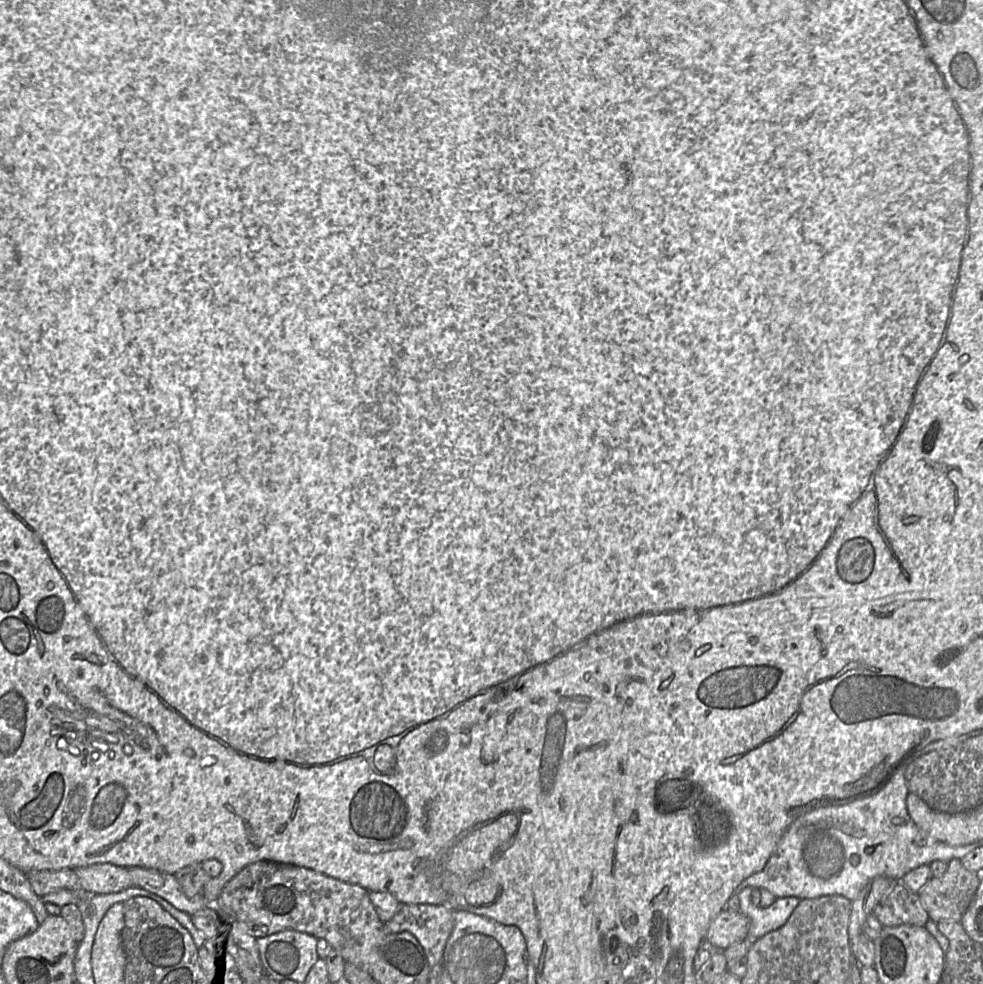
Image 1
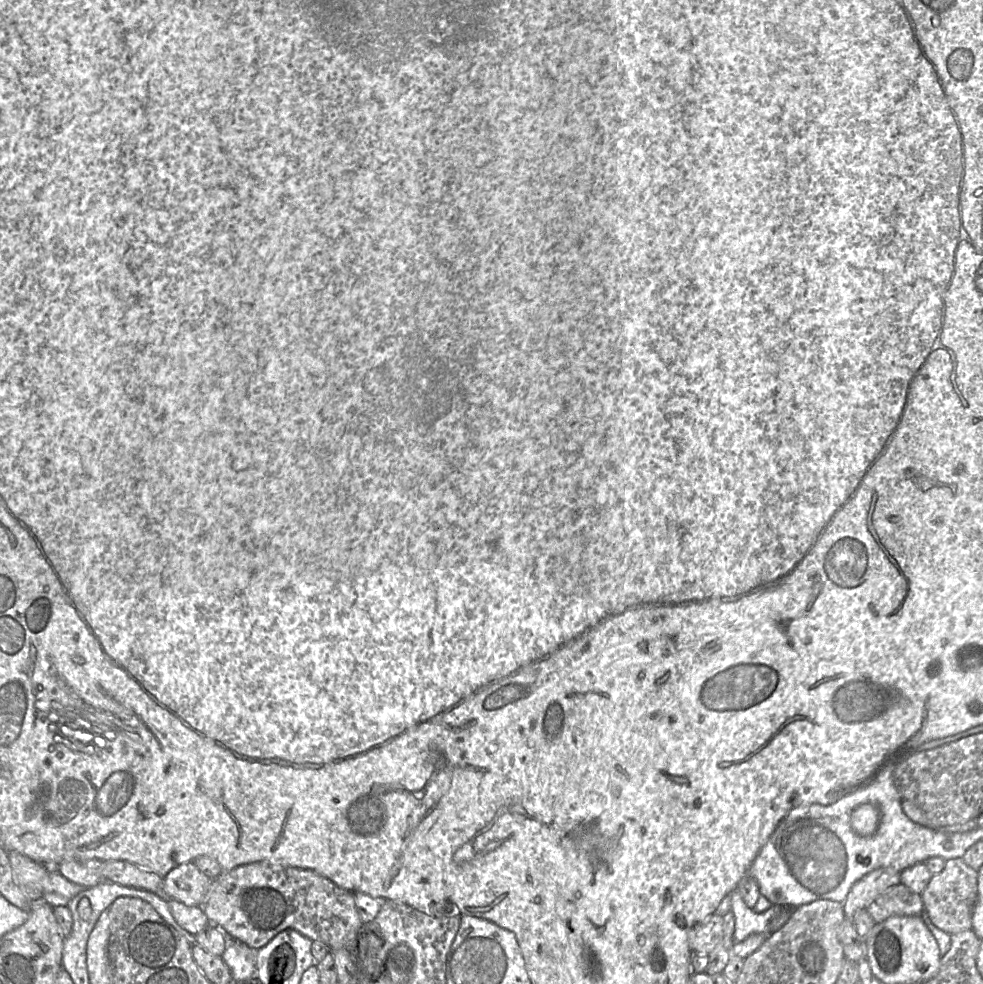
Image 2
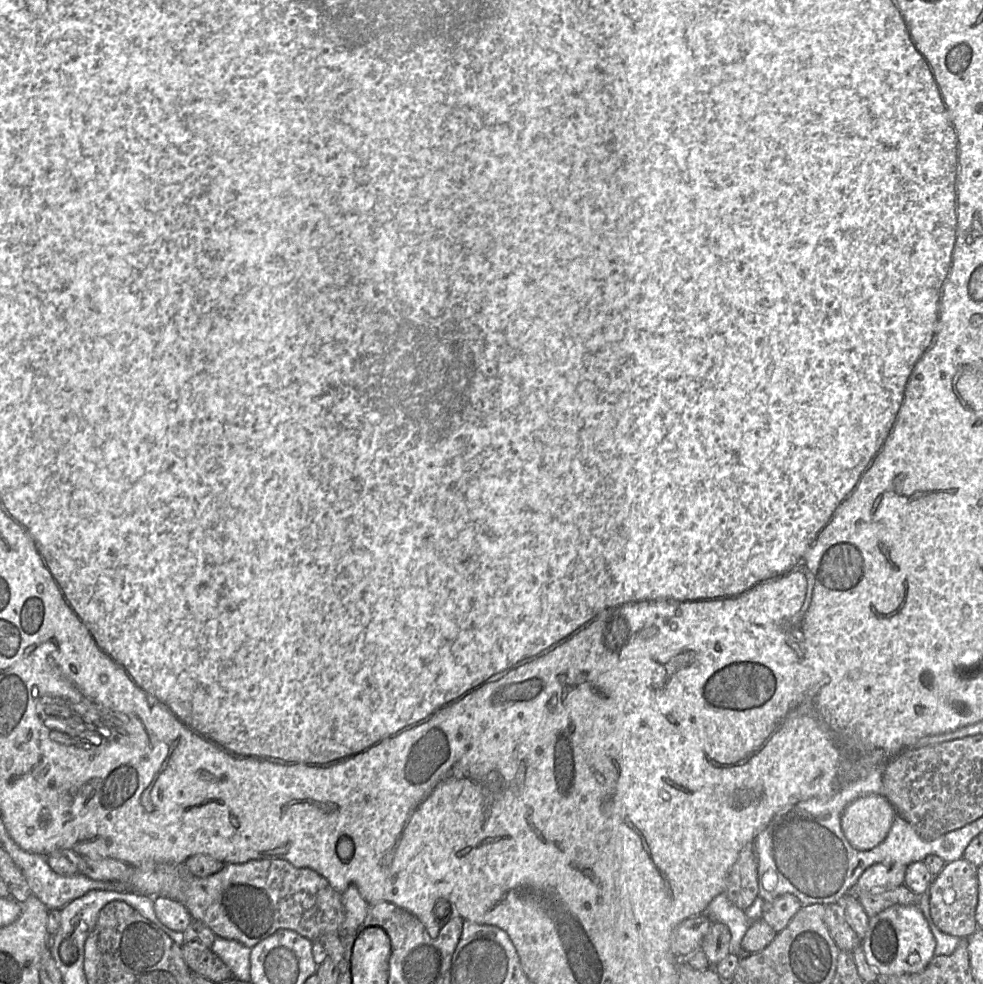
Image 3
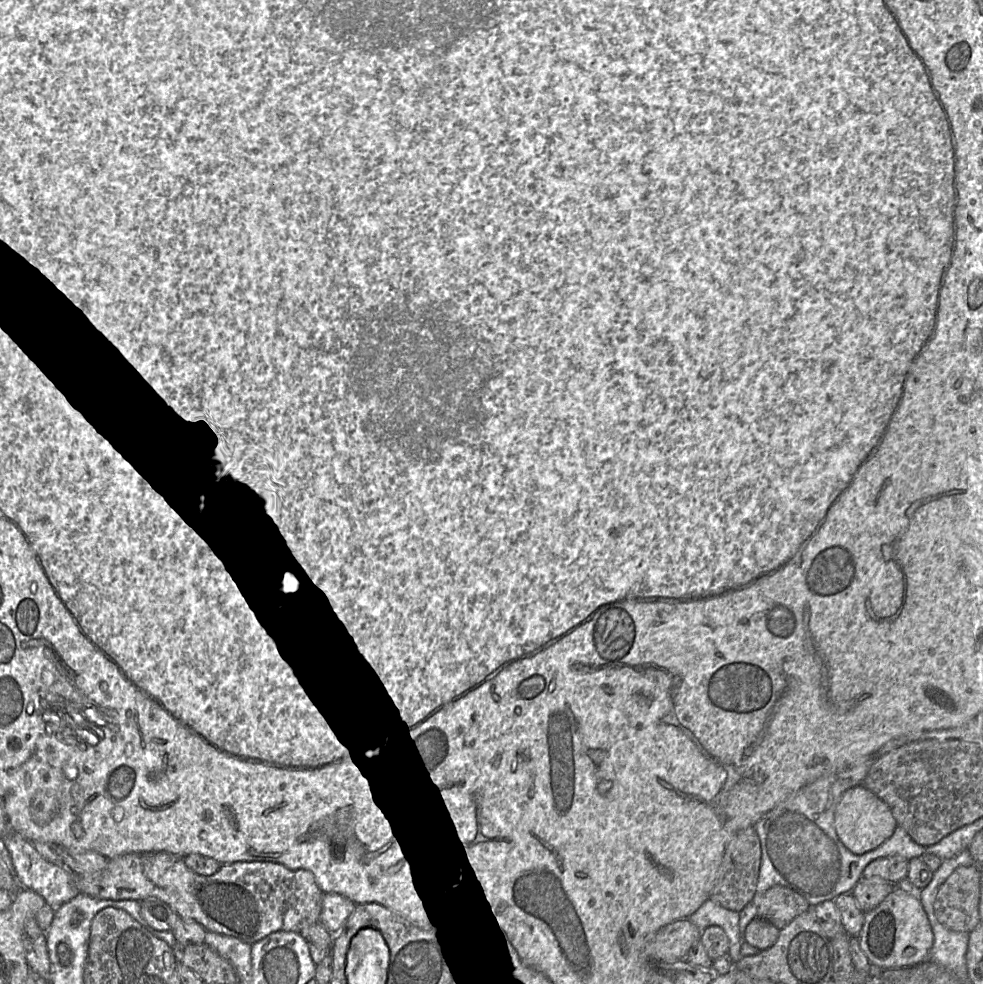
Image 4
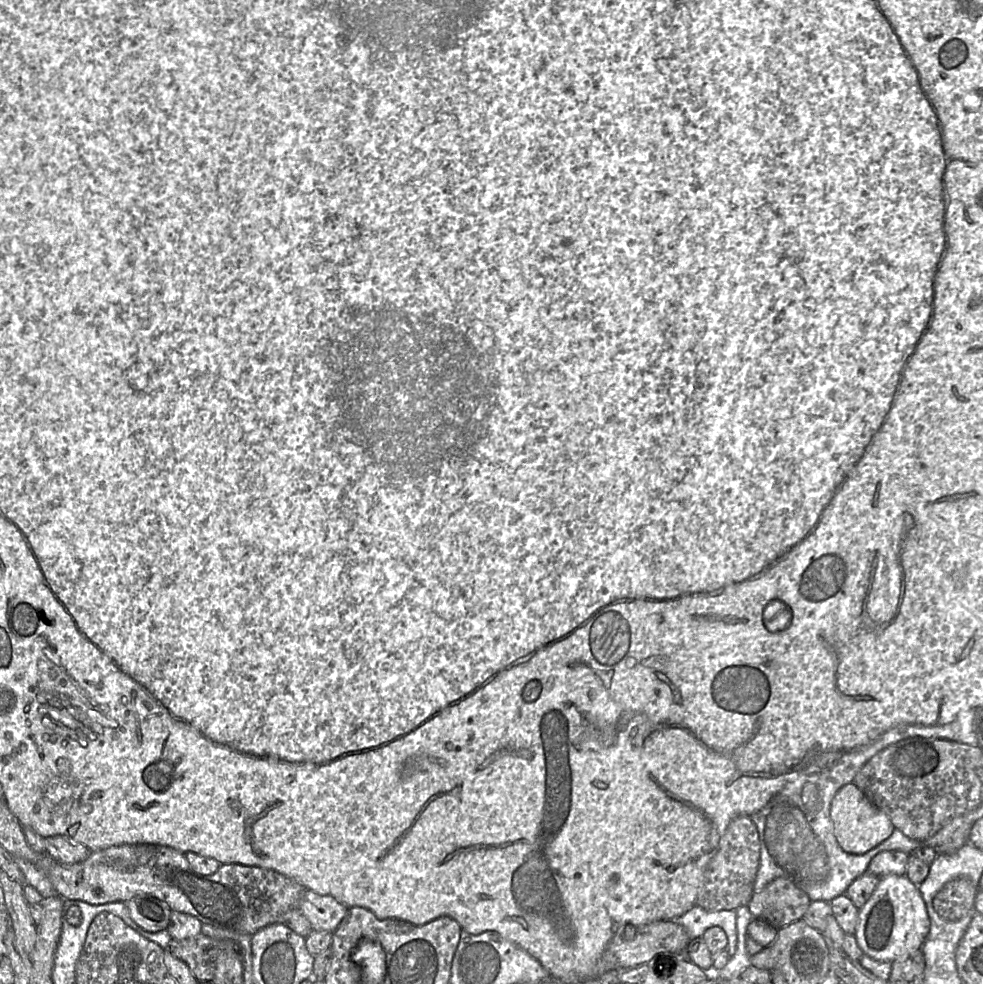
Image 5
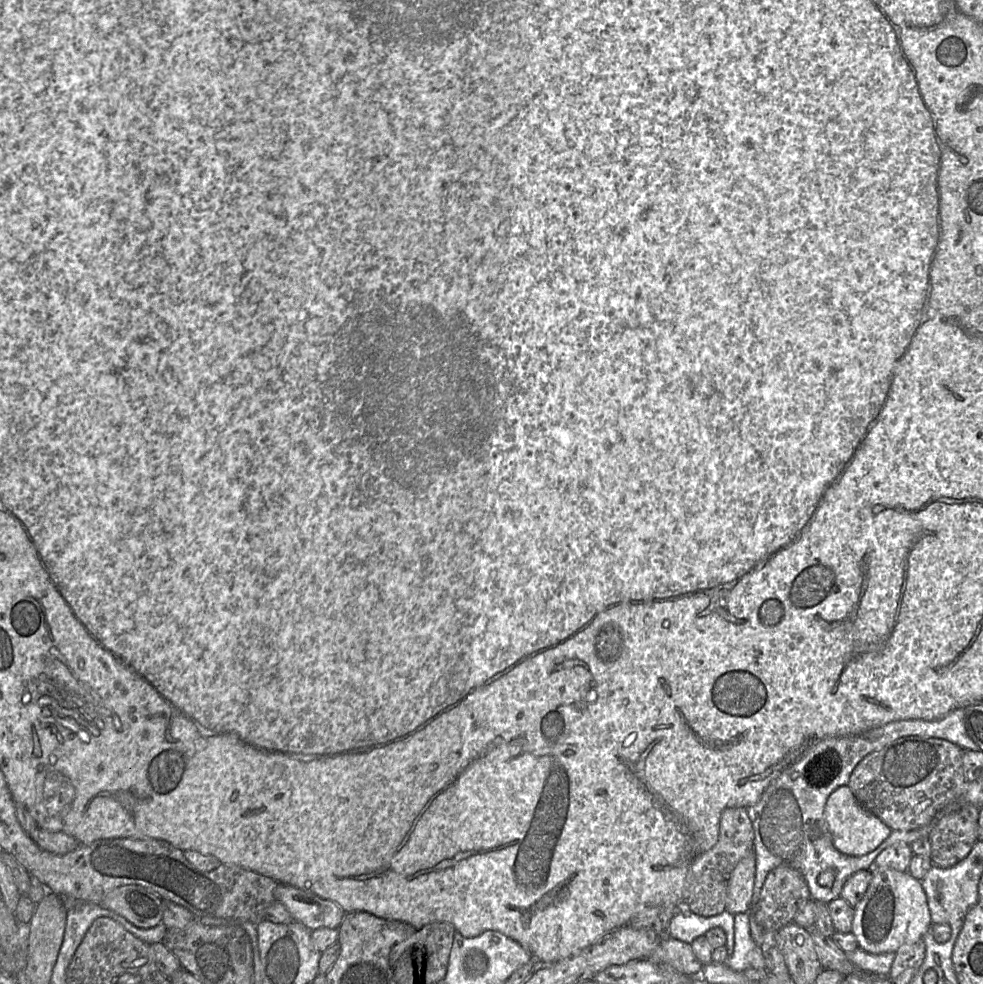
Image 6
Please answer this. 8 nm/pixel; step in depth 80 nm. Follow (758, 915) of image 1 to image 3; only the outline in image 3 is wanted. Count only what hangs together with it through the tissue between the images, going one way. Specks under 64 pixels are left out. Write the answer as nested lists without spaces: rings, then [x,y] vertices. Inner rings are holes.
[[[724,893],[714,897],[702,914],[712,923],[723,923],[728,927],[731,934],[729,954],[740,957],[751,954],[742,951],[741,940],[753,921],[747,918],[743,910],[733,905]]]

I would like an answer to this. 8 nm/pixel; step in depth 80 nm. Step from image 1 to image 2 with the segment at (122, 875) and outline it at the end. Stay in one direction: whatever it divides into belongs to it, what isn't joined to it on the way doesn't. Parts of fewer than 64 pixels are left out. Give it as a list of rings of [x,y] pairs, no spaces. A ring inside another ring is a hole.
[[[72,860],[58,864],[54,869],[70,882],[88,889],[104,881],[102,864],[103,861],[100,860]]]

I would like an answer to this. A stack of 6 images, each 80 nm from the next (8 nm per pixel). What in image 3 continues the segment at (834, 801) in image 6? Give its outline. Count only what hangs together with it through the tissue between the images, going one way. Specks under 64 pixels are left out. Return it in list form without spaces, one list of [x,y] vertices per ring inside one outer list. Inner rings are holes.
[[[867,795],[849,803],[841,815],[841,828],[856,850],[878,846],[887,836],[896,811],[883,795]]]

